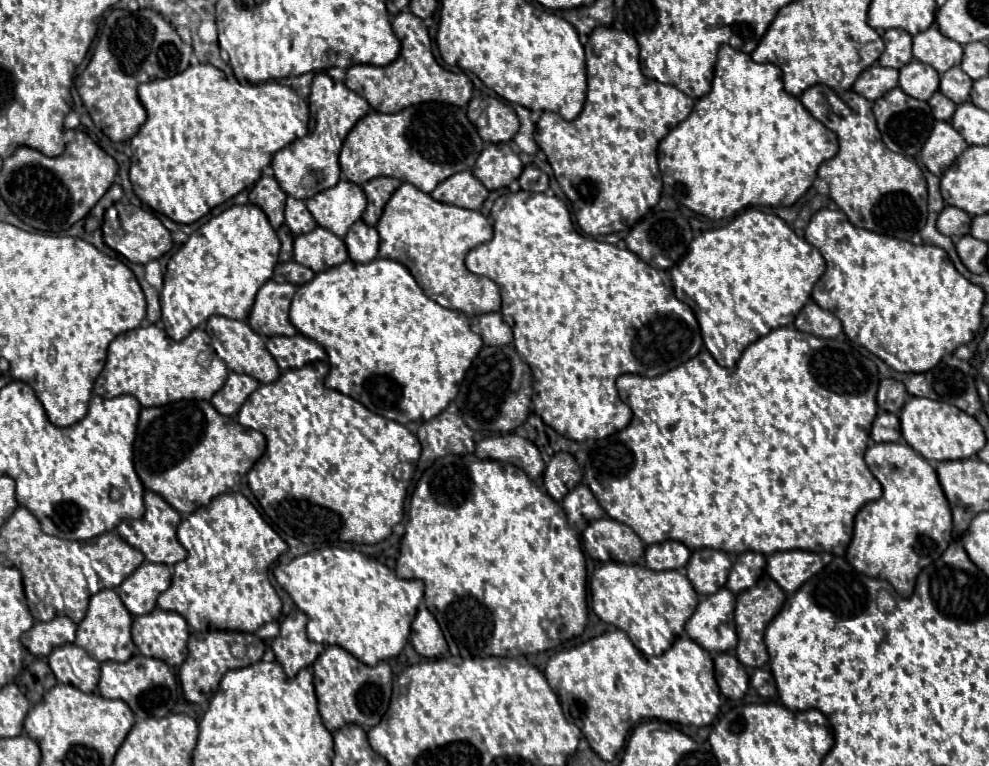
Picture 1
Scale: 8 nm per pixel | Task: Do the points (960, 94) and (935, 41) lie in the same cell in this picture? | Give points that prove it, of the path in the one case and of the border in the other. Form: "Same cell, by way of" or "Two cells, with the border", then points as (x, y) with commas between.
Two cells, with the border (940, 75), (943, 75), (945, 72), (947, 72), (947, 70), (950, 70), (955, 66), (960, 66)

